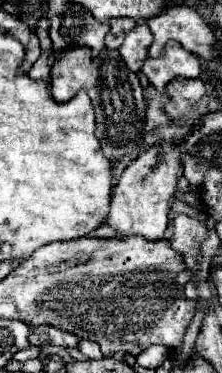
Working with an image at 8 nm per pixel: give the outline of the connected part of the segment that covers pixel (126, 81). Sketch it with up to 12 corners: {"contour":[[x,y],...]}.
{"contour":[[73,47],[51,67],[51,95],[87,91],[113,163],[141,151],[143,89],[119,51]]}

